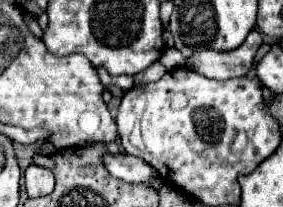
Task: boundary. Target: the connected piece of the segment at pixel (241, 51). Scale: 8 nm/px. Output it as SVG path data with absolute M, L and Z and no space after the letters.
M252 30L240 48L230 52L216 52L212 48L196 52L196 56L188 58L186 66L214 80L244 76L250 70L260 44L262 44L262 34L258 30Z

